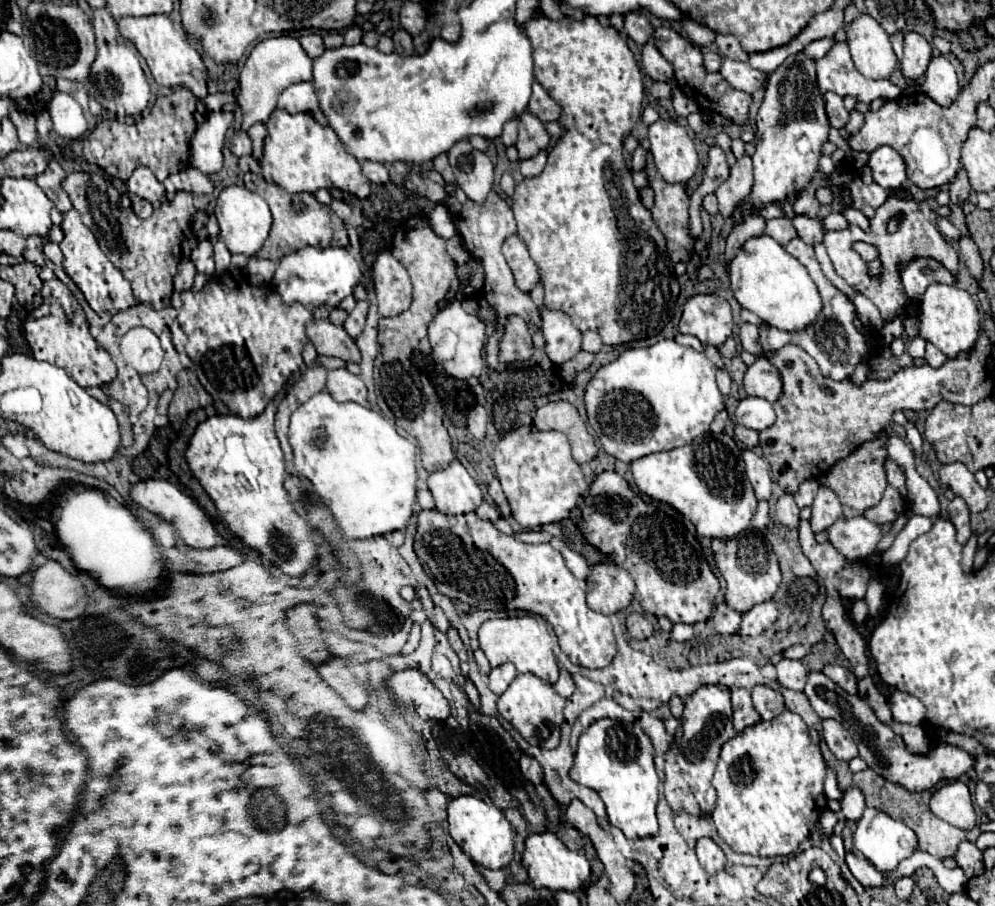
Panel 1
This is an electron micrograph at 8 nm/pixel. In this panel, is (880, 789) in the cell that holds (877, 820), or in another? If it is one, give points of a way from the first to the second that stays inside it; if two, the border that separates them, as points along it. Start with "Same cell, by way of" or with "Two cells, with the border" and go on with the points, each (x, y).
Two cells, with the border (867, 807), (879, 808), (888, 816), (902, 821), (908, 828), (911, 828), (916, 833), (918, 839), (918, 850)

